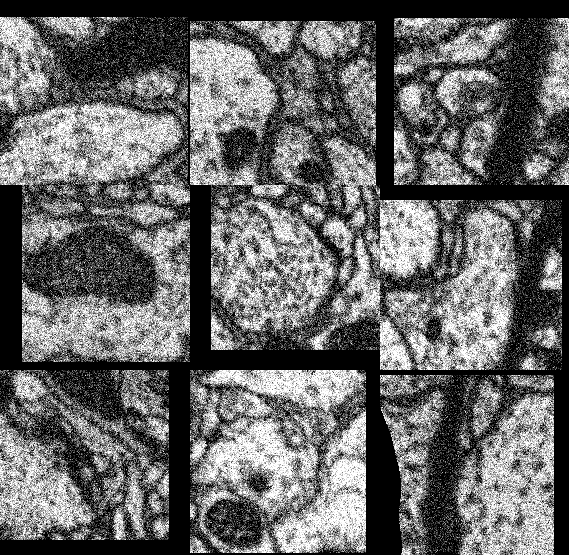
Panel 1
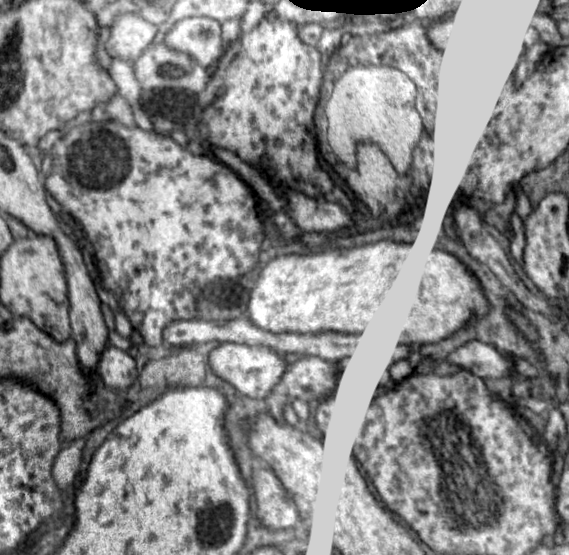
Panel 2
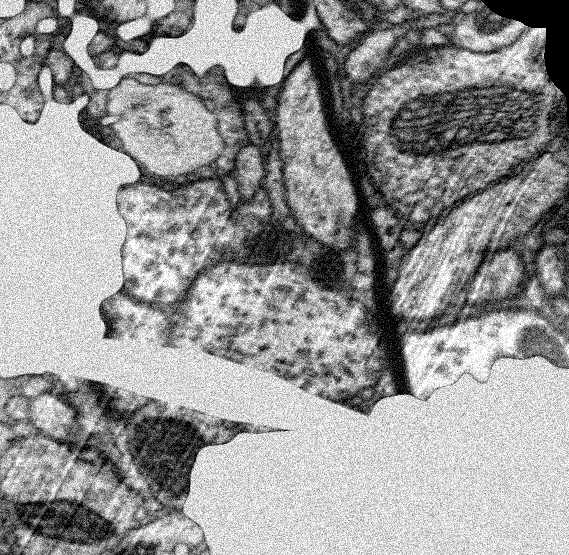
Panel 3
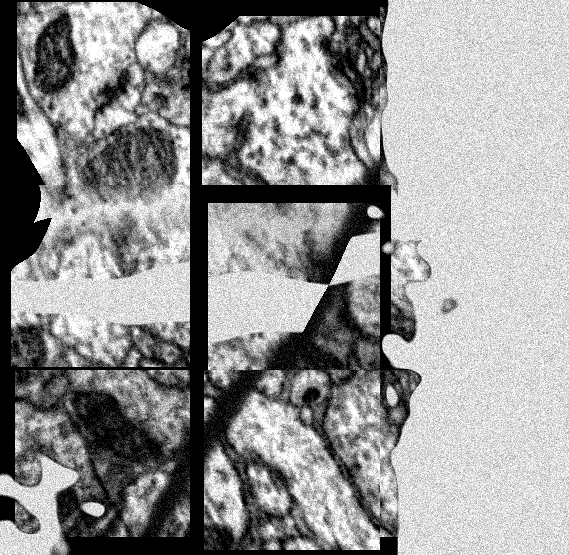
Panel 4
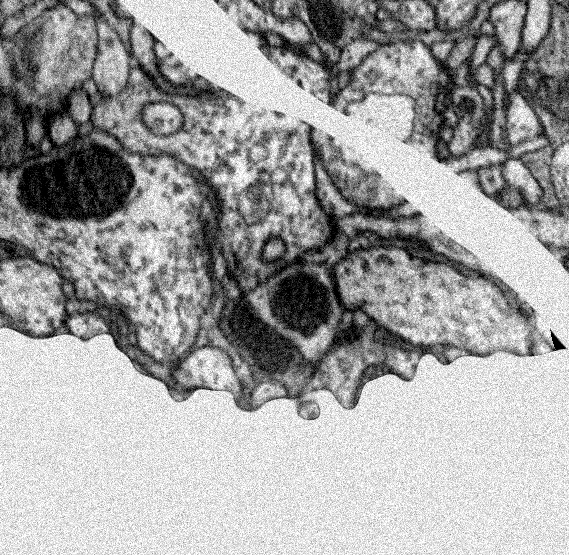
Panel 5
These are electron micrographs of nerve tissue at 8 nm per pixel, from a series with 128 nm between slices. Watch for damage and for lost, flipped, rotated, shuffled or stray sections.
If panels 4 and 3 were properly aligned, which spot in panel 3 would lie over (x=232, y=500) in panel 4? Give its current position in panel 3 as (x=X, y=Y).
(x=504, y=337)

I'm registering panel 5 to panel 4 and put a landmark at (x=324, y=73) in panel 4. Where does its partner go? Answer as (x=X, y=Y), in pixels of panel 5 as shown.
(x=300, y=60)

